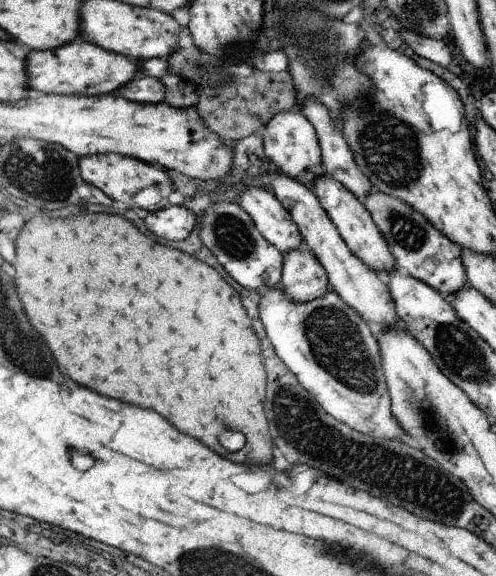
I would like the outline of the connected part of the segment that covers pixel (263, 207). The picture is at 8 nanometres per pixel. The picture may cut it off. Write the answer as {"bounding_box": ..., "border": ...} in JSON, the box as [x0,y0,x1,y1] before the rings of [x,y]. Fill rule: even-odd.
{"bounding_box":[236,187,305,252],"border":[[[245,187],[236,203],[251,216],[256,228],[281,252],[305,247],[299,226],[272,191],[267,188]]]}

